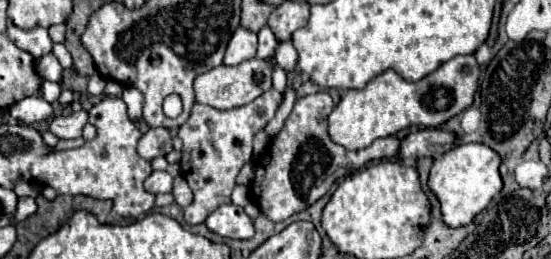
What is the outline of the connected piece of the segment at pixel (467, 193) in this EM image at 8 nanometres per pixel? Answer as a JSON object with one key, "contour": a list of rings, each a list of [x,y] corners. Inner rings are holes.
{"contour":[[[478,142],[458,144],[434,160],[434,166],[428,178],[428,186],[438,196],[442,204],[442,218],[448,226],[456,228],[456,226],[470,224],[474,216],[480,214],[490,204],[490,200],[502,190],[504,182],[498,172],[500,162],[502,158],[498,152]]]}

